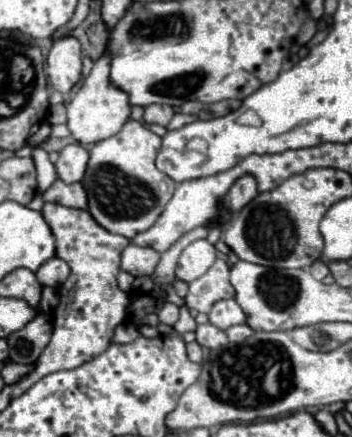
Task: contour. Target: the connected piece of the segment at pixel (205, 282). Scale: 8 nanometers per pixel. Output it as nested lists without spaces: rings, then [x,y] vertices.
[[[216,259],[206,275],[190,283],[188,307],[200,313],[208,313],[216,301],[230,297],[234,297],[234,289],[230,285],[230,267],[224,259]]]

